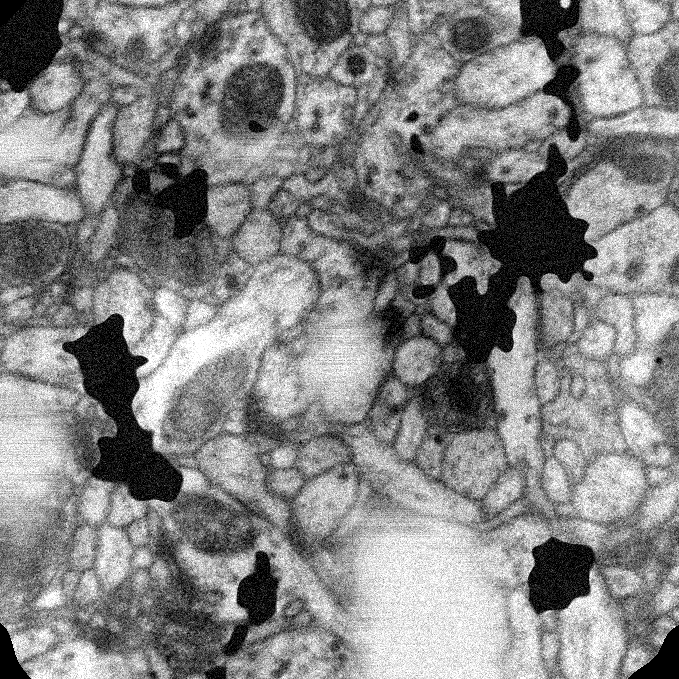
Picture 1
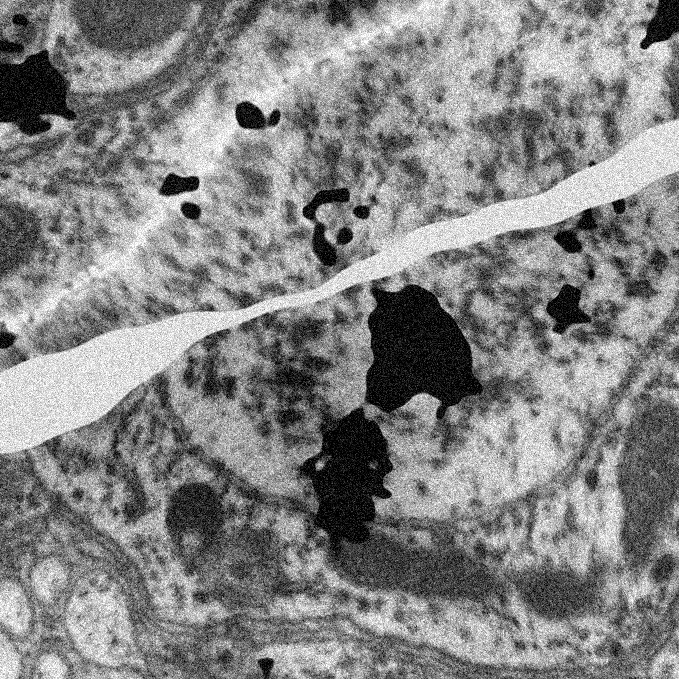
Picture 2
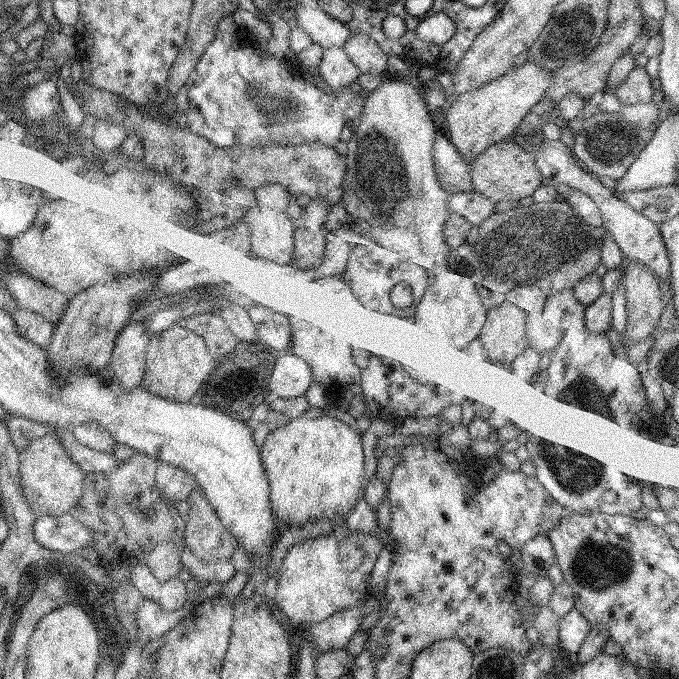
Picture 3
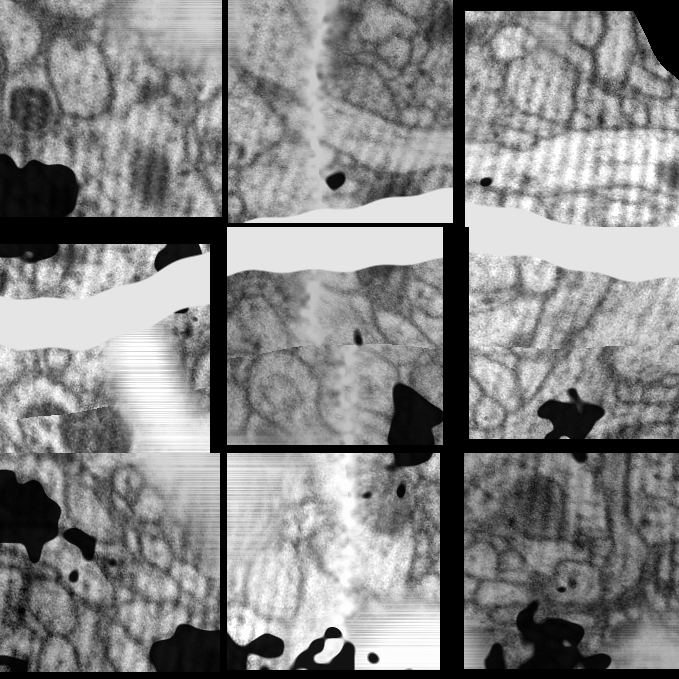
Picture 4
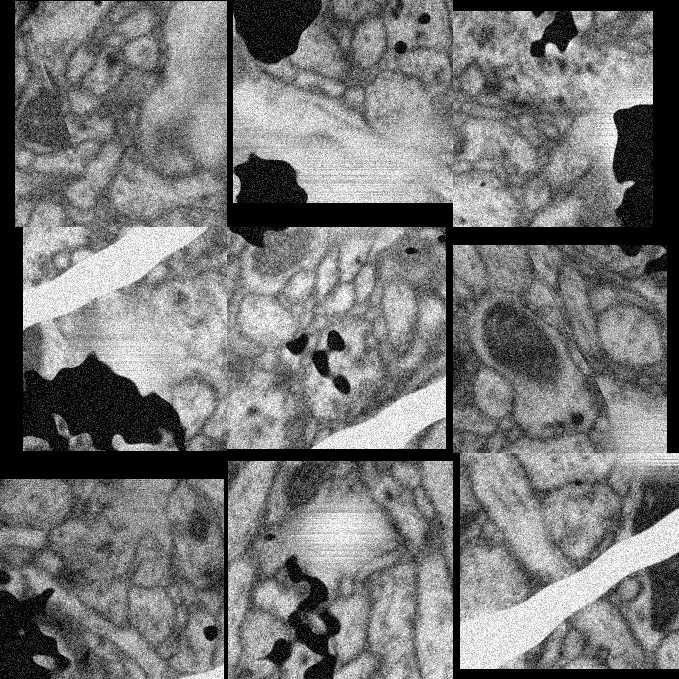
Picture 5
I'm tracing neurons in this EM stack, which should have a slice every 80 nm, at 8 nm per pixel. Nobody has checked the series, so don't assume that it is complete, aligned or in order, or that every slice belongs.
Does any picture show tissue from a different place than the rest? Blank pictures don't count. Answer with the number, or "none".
2

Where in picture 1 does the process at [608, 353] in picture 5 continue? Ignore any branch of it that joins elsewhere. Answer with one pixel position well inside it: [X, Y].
[207, 373]

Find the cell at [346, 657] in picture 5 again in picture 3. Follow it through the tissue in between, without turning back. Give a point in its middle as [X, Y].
[612, 138]

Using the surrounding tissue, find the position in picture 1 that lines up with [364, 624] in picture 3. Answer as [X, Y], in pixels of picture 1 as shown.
[512, 155]

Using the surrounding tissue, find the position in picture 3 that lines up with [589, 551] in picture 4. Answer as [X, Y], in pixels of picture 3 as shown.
[243, 29]

